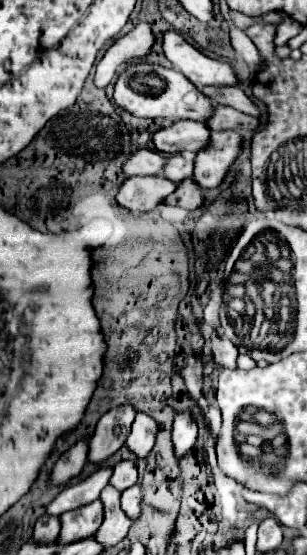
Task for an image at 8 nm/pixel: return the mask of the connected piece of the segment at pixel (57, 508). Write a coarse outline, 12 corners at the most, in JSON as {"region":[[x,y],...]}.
{"region":[[110,468],[64,488],[48,506],[62,516],[94,502],[108,484]]}

